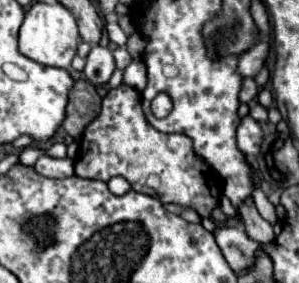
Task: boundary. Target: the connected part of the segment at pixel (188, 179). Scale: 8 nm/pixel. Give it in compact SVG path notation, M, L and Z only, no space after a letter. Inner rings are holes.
M121 83L109 89L99 115L87 125L75 159L75 175L99 181L121 175L139 193L157 197L163 203L191 207L201 217L211 217L211 211L219 203L223 181L193 153L191 145L185 135L167 135L153 129L145 121L137 89Z

